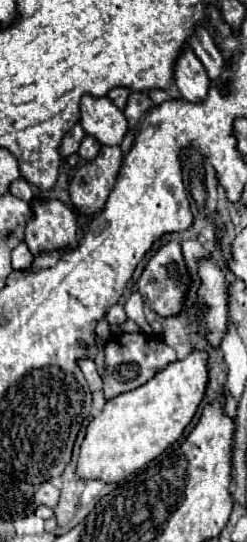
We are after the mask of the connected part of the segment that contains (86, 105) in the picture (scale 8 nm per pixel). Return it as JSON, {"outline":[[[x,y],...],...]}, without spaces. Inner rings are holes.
{"outline":[[[84,95],[80,101],[80,111],[80,123],[88,135],[94,135],[102,145],[122,143],[128,131],[128,121],[124,111],[120,111],[112,99]]]}

